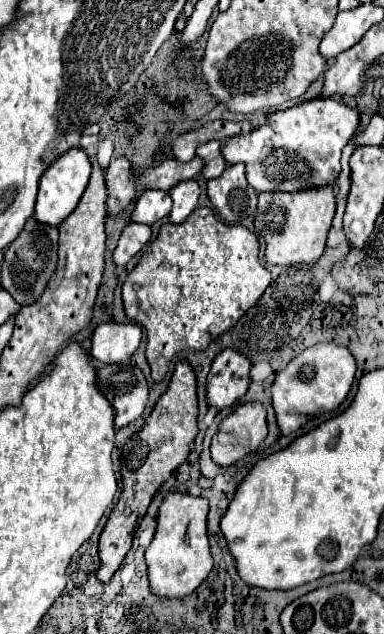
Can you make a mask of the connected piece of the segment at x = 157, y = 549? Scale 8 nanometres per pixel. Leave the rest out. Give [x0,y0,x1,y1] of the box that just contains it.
[144,493,214,599]

